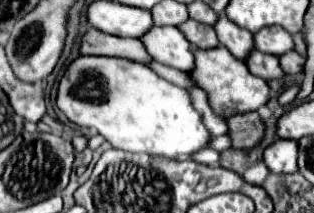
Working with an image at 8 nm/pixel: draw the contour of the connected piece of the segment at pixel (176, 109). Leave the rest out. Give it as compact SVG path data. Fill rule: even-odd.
M80 55L73 60L59 82L57 108L73 124L81 128L95 128L113 148L127 152L145 152L151 156L185 160L193 152L205 148L211 138L199 112L191 106L187 90L167 82L145 64L125 58ZM89 73L99 76L105 100L94 102L75 94L75 88L85 82Z

